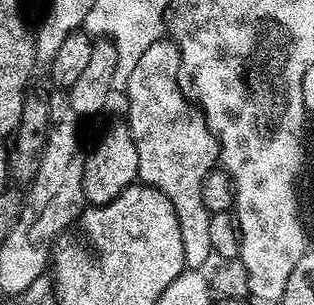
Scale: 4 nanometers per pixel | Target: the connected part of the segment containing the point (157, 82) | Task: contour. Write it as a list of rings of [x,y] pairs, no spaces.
[[[170,38],[157,40],[152,42],[152,46],[148,46],[148,50],[144,50],[140,62],[136,62],[136,70],[132,70],[124,86],[124,92],[127,102],[130,103],[130,117],[128,117],[130,133],[136,142],[136,154],[140,154],[138,180],[160,190],[168,198],[168,202],[172,202],[176,210],[176,218],[180,222],[180,238],[184,242],[186,268],[202,270],[205,269],[205,264],[212,260],[212,237],[208,235],[212,214],[208,206],[204,206],[202,187],[206,175],[215,171],[219,163],[220,149],[214,131],[206,124],[202,109],[191,101],[178,83],[178,74],[181,71],[182,56],[178,52],[177,44]]]

